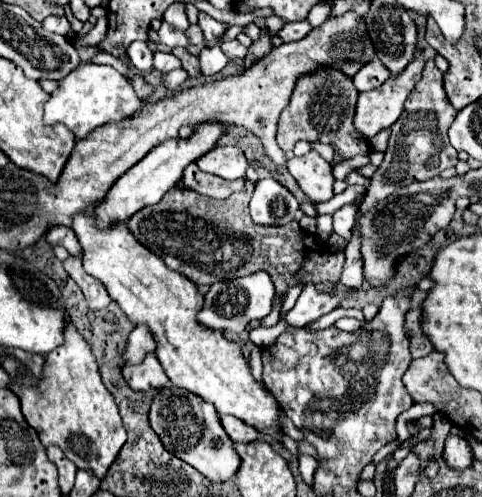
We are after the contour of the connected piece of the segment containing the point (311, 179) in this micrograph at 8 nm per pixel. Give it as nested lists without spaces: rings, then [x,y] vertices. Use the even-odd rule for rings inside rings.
[[[312,150],[306,156],[292,158],[286,164],[286,168],[296,178],[298,186],[302,188],[302,192],[314,204],[328,202],[334,196],[334,190],[332,190],[332,184],[334,184],[332,166],[318,152]]]

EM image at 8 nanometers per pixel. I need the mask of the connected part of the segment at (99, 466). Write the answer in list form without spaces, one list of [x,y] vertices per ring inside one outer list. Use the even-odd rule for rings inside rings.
[[[72,324],[64,330],[64,344],[46,356],[44,380],[40,386],[12,386],[12,392],[18,396],[22,414],[36,430],[44,448],[58,446],[64,450],[66,458],[76,464],[76,468],[90,470],[100,480],[104,478],[126,442],[126,430],[112,394],[102,384],[88,342]]]

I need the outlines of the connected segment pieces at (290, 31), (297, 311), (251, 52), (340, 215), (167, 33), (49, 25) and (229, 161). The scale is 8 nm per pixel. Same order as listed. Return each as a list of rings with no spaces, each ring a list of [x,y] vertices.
[[[308,20],[288,22],[288,24],[278,32],[278,36],[282,38],[282,42],[292,42],[292,40],[302,40],[302,38],[306,38],[310,30],[312,30],[312,26],[310,26]]]
[[[308,284],[300,298],[296,300],[294,308],[286,312],[284,320],[290,328],[304,328],[306,324],[318,320],[320,316],[332,312],[334,308],[338,308],[342,304],[342,300],[350,294],[350,290],[346,290],[344,286],[338,284],[338,294],[330,296],[330,294],[322,294],[318,292],[312,284]]]
[[[264,28],[260,32],[260,38],[256,42],[252,42],[252,46],[248,46],[248,52],[244,56],[244,68],[250,68],[252,62],[256,62],[258,58],[264,58],[264,54],[268,54],[272,50],[272,42],[270,42],[270,30]]]
[[[346,204],[338,212],[334,212],[334,232],[340,234],[342,238],[350,240],[352,226],[354,226],[354,216],[356,216],[356,206]]]
[[[162,22],[160,30],[158,30],[158,36],[160,36],[160,42],[164,46],[168,46],[168,48],[174,48],[174,46],[186,48],[190,44],[188,38],[186,38],[186,34],[180,32],[180,30],[172,30],[172,26],[168,26],[168,22]]]
[[[48,16],[44,22],[44,30],[48,30],[48,32],[56,32],[56,34],[62,34],[62,36],[70,36],[70,22],[62,16]]]
[[[216,146],[196,160],[198,168],[206,174],[220,176],[224,180],[244,178],[248,160],[238,146]]]

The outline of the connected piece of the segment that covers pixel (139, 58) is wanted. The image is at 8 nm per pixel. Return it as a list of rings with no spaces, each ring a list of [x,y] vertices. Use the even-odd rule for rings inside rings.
[[[134,42],[130,48],[128,48],[128,56],[130,56],[130,62],[138,68],[138,70],[144,70],[144,72],[150,72],[152,70],[152,50],[146,42]]]

